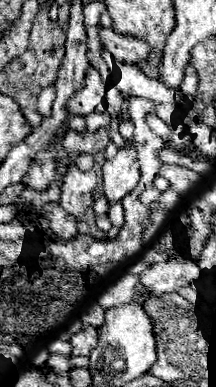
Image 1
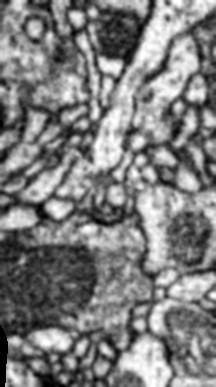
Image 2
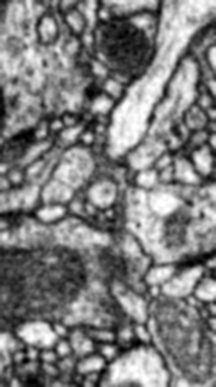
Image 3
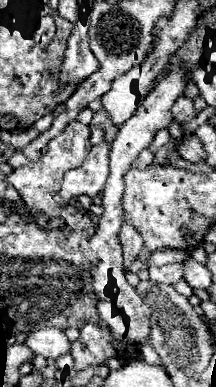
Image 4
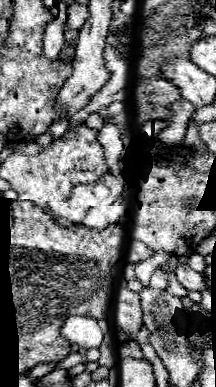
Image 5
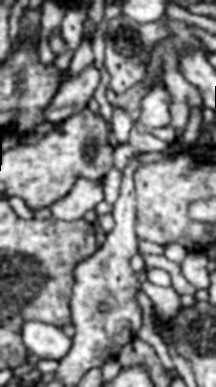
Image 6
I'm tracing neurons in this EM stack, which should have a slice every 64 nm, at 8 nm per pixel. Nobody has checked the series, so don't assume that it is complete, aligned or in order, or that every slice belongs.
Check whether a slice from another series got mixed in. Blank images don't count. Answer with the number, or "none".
none

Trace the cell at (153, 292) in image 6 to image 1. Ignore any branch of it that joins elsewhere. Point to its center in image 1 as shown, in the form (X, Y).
(186, 334)

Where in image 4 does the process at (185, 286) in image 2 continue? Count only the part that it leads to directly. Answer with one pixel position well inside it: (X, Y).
(169, 274)

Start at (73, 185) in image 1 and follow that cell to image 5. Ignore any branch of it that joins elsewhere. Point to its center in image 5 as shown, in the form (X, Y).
(43, 181)

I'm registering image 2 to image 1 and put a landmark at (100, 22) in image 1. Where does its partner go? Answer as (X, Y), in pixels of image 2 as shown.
(86, 16)

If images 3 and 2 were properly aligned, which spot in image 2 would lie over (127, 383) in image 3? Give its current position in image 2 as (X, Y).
(128, 384)

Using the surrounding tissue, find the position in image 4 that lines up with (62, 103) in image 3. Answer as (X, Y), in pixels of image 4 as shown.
(57, 92)

